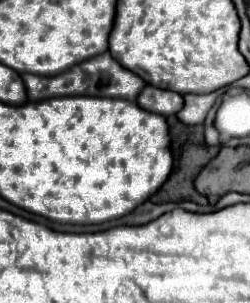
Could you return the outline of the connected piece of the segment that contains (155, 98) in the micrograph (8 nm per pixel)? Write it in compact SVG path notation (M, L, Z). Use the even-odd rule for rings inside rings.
M147 85L141 91L141 95L137 97L137 103L141 107L145 107L147 111L153 111L153 113L167 117L167 115L175 115L177 111L181 111L181 107L185 105L185 99L183 99L183 95L179 95L175 91Z

